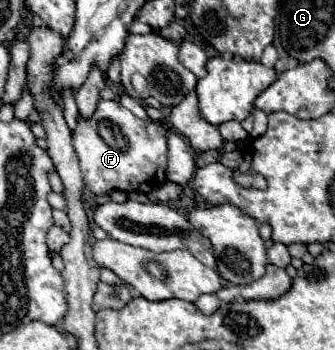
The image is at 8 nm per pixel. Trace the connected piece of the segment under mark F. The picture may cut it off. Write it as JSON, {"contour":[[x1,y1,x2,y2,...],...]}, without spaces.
{"contour":[[99,100,99,108,95,110,95,116,91,120,79,118,79,124,73,132,73,144,75,144,75,152,79,156,85,186,97,196,103,196,105,192,111,192,115,188,119,188,123,192,131,192,131,190,151,192,151,188,157,188,165,180,165,168,167,168,165,134,167,134,167,130,159,122,145,122,145,120,137,118,133,112,123,108,117,100]]}

